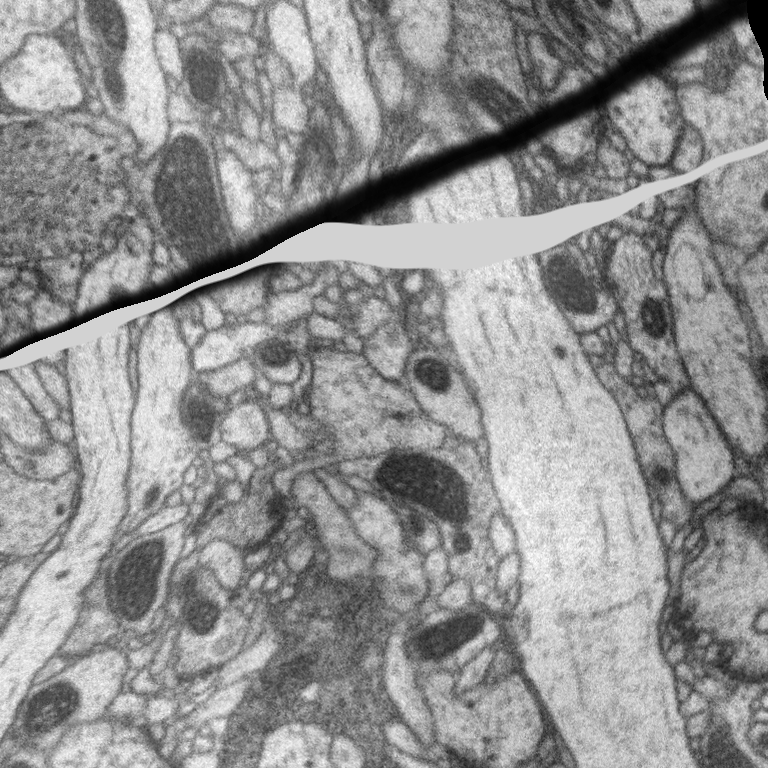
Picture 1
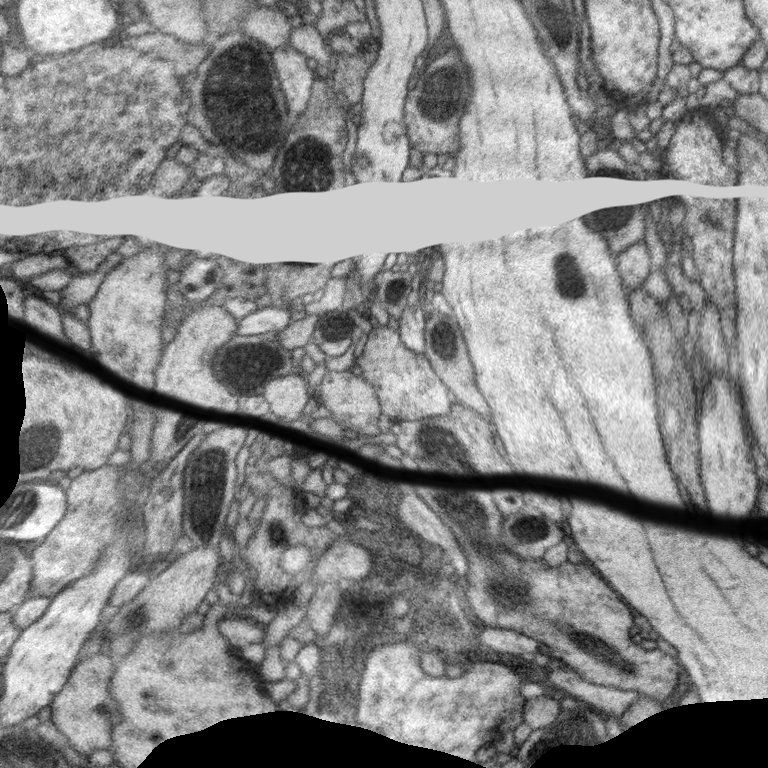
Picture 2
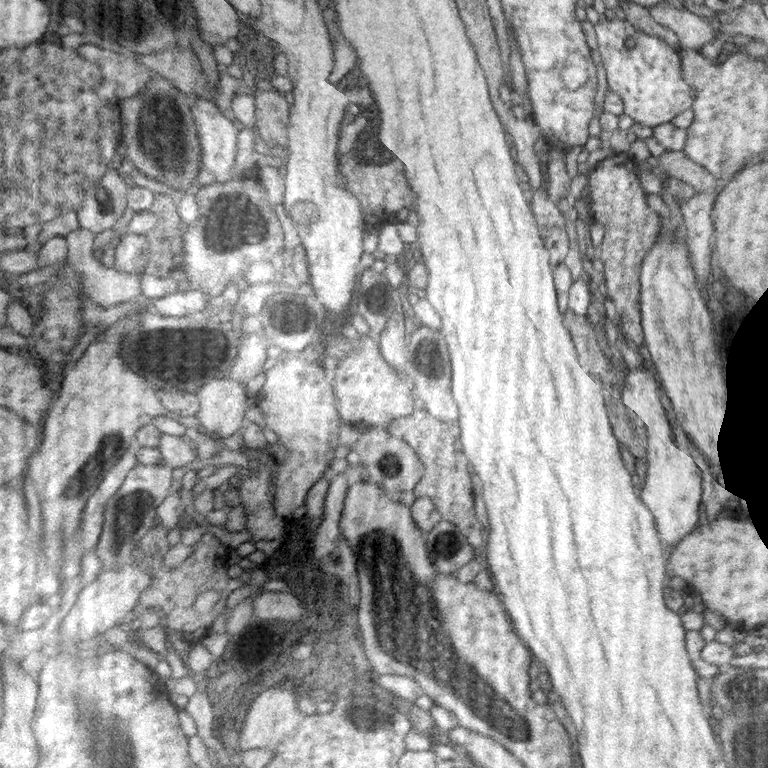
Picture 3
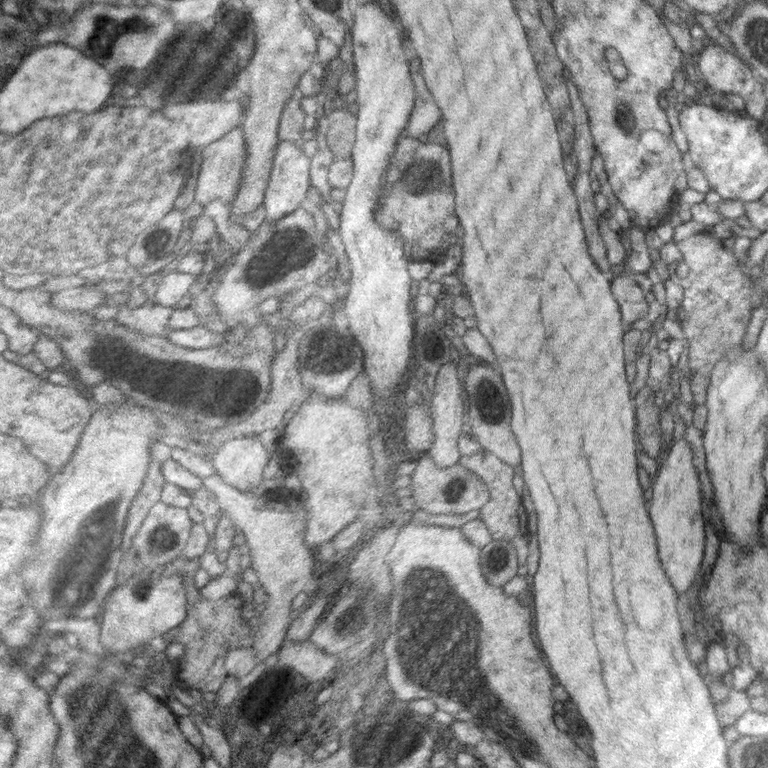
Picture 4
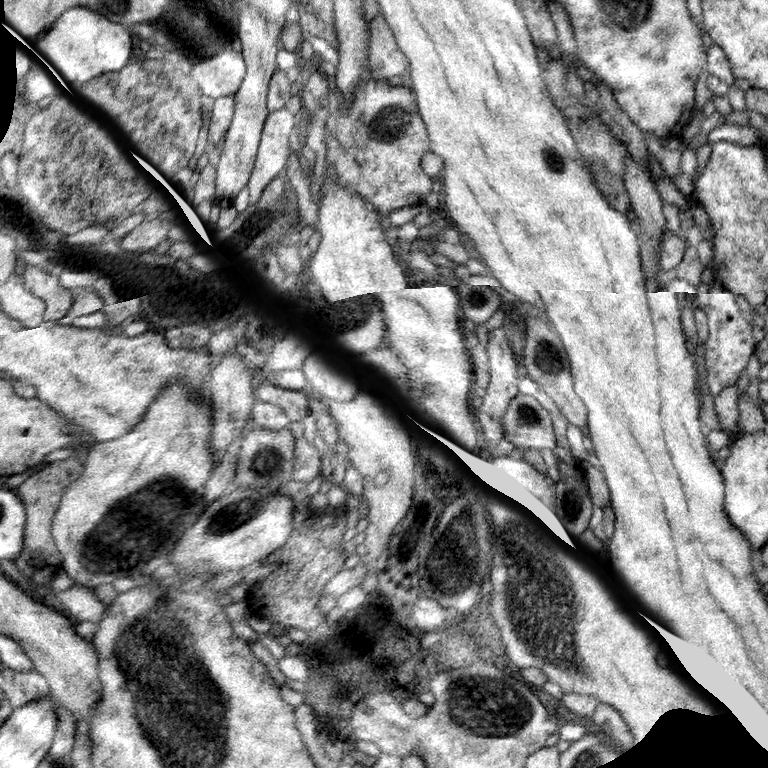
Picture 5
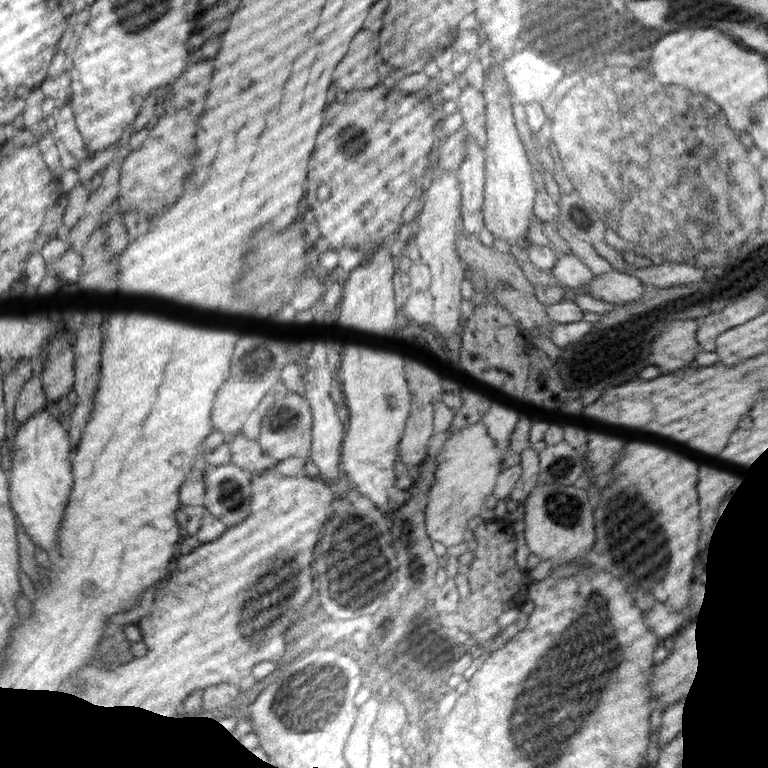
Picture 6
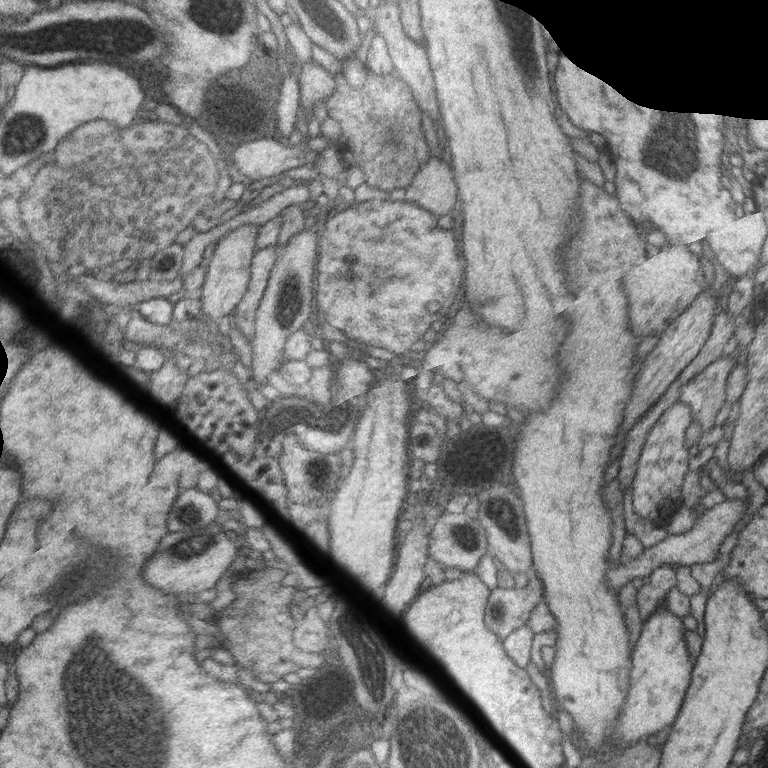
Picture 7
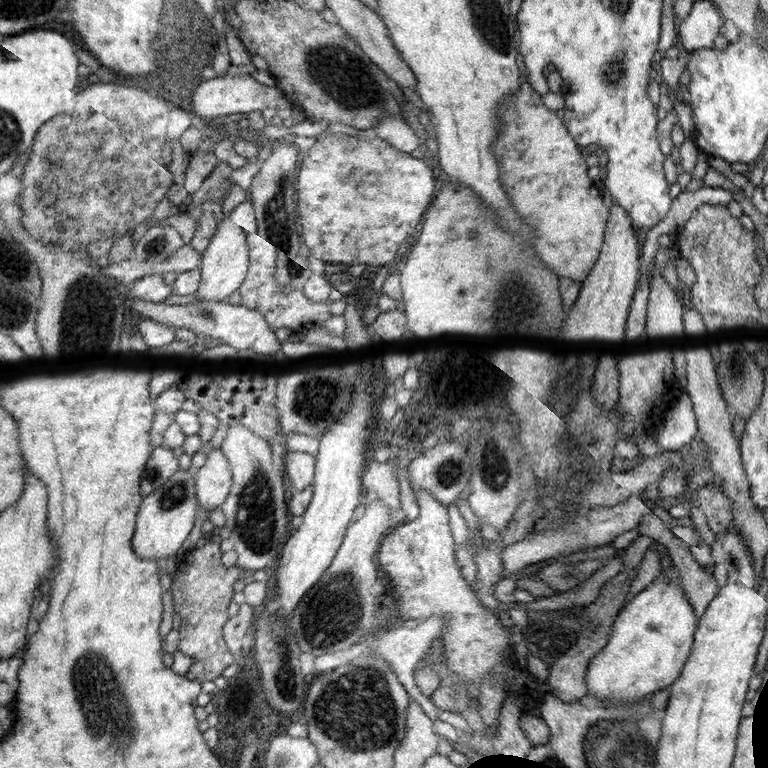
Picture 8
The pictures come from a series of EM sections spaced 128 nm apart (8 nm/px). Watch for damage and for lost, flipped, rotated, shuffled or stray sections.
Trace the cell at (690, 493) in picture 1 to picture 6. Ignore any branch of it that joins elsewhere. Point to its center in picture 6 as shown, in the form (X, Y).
(39, 481)

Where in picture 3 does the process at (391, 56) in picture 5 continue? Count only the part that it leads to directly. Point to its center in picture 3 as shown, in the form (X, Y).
(346, 59)

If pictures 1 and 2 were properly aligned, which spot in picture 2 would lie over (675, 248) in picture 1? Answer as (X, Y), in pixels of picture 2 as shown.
(739, 135)

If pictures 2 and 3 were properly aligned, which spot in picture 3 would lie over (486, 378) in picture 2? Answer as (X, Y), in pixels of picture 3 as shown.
(464, 380)

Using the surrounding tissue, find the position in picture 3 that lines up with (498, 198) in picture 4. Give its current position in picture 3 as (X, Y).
(420, 136)

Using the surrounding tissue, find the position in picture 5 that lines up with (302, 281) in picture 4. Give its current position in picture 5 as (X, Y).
(275, 247)

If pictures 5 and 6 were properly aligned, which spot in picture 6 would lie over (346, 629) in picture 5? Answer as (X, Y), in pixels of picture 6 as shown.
(432, 629)

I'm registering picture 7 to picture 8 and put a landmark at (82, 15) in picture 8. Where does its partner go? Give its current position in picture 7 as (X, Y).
(151, 55)

